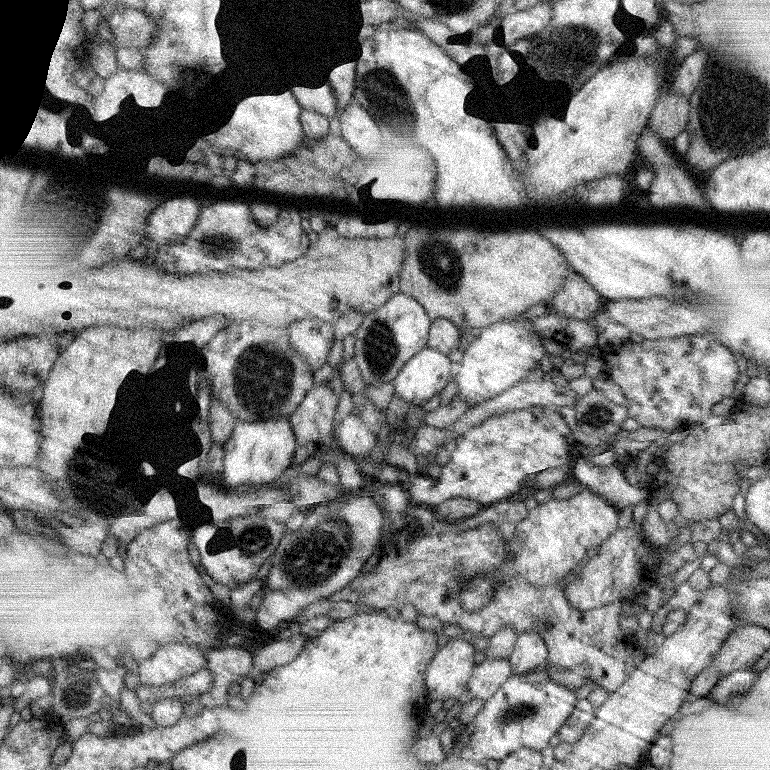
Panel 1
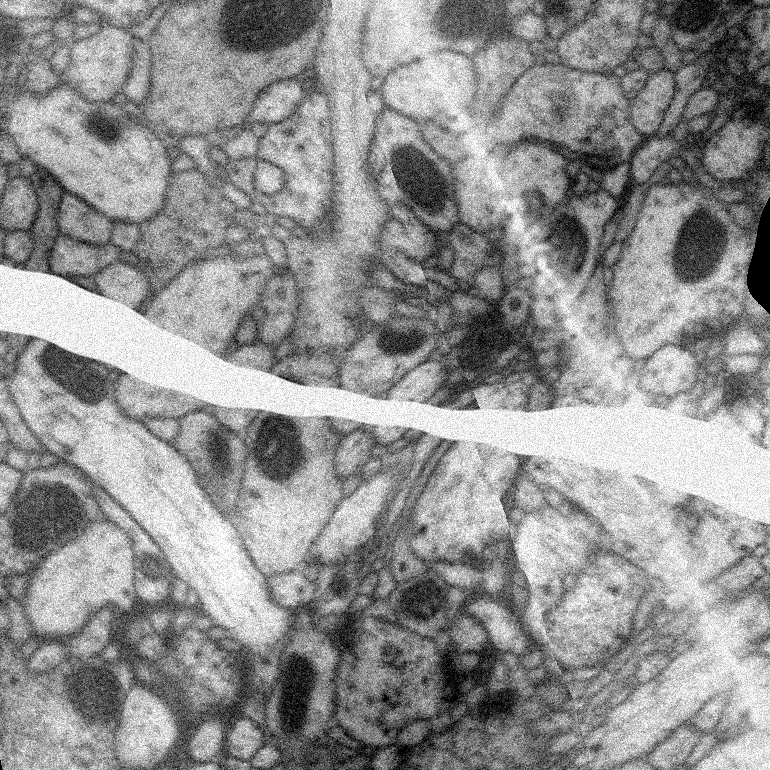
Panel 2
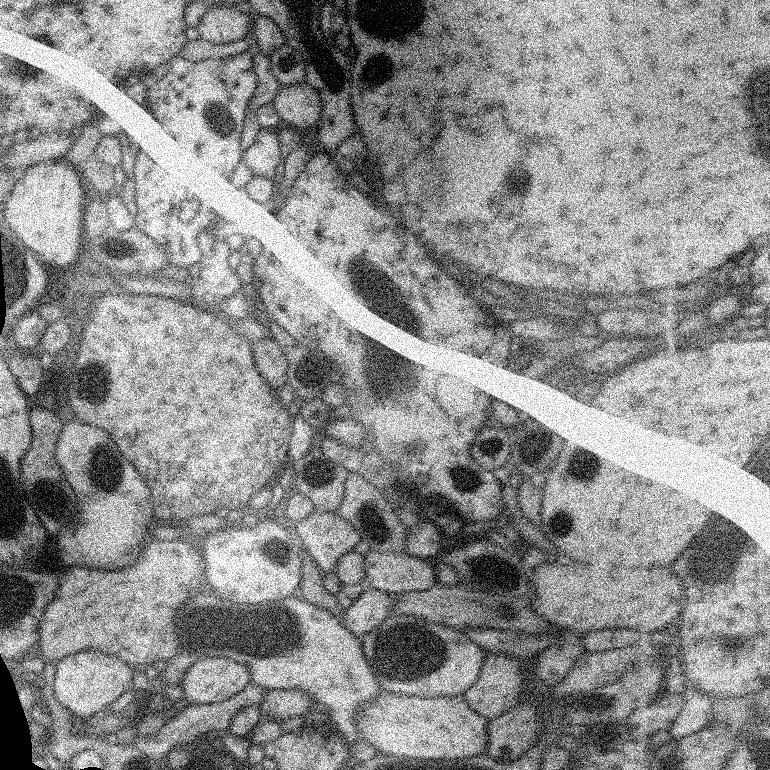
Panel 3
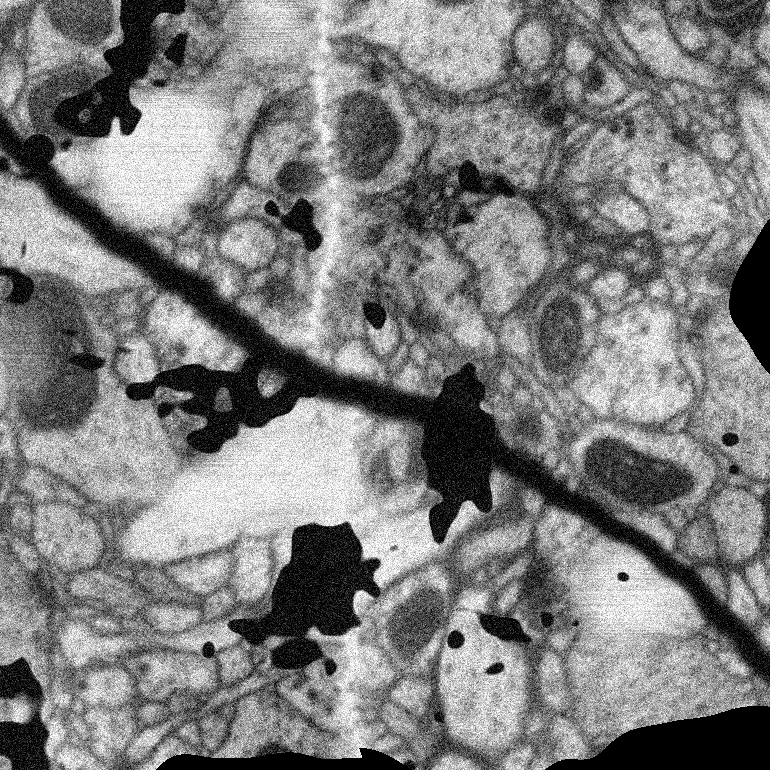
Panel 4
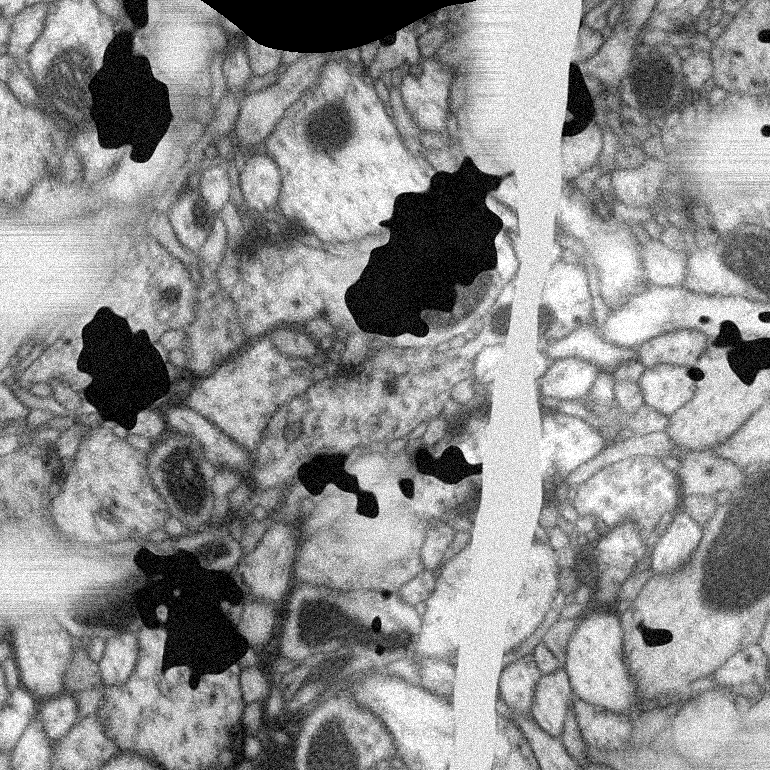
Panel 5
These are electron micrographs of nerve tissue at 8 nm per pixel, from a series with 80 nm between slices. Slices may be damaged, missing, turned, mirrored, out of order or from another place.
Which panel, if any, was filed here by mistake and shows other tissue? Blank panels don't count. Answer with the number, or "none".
3

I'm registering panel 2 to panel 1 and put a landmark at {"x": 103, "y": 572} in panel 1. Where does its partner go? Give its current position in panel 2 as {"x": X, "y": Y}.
{"x": 559, "y": 42}

